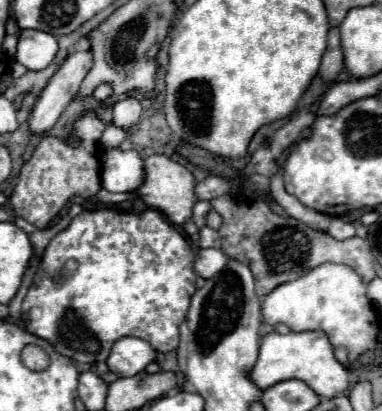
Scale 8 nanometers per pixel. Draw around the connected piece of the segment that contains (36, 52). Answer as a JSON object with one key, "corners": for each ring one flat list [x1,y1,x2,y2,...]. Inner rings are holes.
{"corners":[[22,30,16,50,16,60,28,70,44,70,52,64,58,52,56,36,42,30]]}

